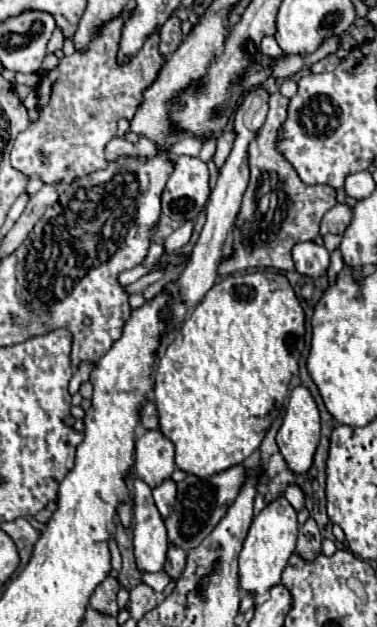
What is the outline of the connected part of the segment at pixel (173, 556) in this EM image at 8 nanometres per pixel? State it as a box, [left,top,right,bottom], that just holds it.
[165,546,187,580]

